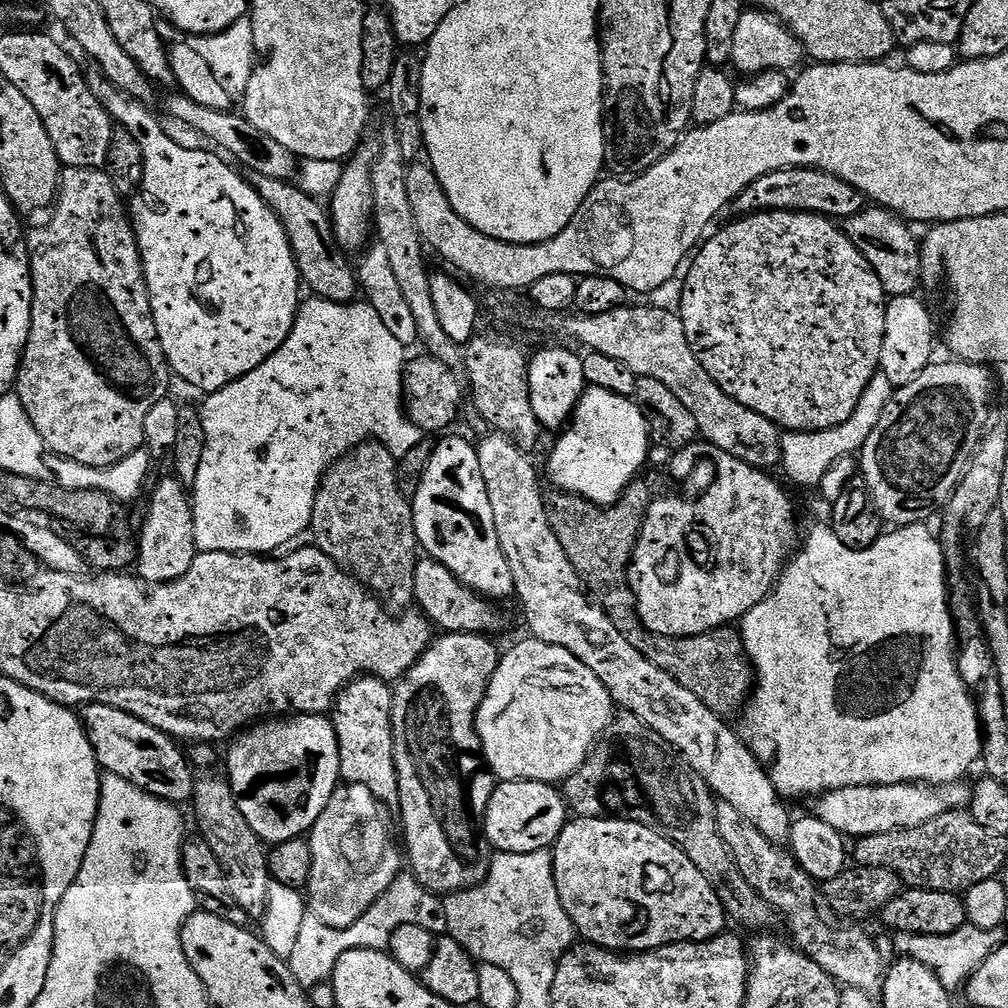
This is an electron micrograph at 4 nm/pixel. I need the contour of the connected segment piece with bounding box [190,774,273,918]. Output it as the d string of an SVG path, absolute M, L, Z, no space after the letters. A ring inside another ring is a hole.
M204 774L197 779L196 790L192 793L190 801L191 807L196 807L196 824L200 827L199 839L204 840L206 846L210 846L210 850L214 850L214 854L218 854L218 862L222 862L226 882L230 882L230 894L234 894L234 902L238 902L238 906L242 906L242 910L246 910L249 918L263 917L267 910L267 894L273 882L272 872L268 868L269 849L264 841L258 838L258 834L254 834L254 830L250 830L250 822L246 822L246 818L242 818L240 802L232 793L232 786L227 779L223 775L208 775L212 774Z

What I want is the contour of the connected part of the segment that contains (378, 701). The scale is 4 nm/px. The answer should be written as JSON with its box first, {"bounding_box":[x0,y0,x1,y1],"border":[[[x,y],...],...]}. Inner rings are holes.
{"bounding_box":[330,676,400,805],"border":[[[361,676],[352,681],[336,698],[330,719],[340,747],[340,774],[348,784],[361,784],[384,804],[399,805],[400,787],[394,762],[392,737],[393,689],[375,676]]]}

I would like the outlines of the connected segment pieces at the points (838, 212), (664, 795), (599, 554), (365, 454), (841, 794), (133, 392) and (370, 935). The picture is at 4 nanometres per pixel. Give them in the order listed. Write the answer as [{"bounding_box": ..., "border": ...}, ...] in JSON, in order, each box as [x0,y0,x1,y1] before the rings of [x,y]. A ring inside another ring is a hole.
[{"bounding_box":[730,168,866,222],"border":[[[783,168],[766,174],[746,186],[730,205],[731,211],[736,211],[735,215],[740,218],[754,212],[809,212],[837,222],[849,220],[854,214],[863,212],[865,207],[866,197],[850,186],[850,182],[842,182],[842,178],[816,168]]]},{"bounding_box":[562,711,778,934],"border":[[[621,711],[613,719],[609,729],[600,737],[595,748],[586,758],[586,762],[578,771],[563,781],[562,791],[568,807],[577,817],[605,818],[619,817],[621,820],[638,822],[647,828],[653,828],[658,835],[665,836],[671,844],[684,849],[684,853],[698,866],[698,870],[715,887],[716,896],[724,908],[724,915],[729,921],[749,928],[752,934],[764,934],[775,926],[778,921],[776,909],[742,878],[742,870],[734,862],[726,842],[722,842],[722,834],[718,834],[717,797],[712,795],[708,784],[684,760],[662,734],[658,734],[646,722],[638,719],[633,712]]]},{"bounding_box":[544,478,754,718],"border":[[[640,478],[633,480],[624,491],[624,495],[616,503],[607,506],[592,504],[588,500],[583,500],[581,496],[571,496],[568,492],[553,491],[553,496],[549,495],[544,502],[548,521],[558,542],[562,542],[562,550],[566,550],[566,558],[570,558],[574,570],[584,581],[585,589],[610,618],[610,622],[618,626],[618,630],[628,639],[630,646],[634,646],[634,650],[638,650],[650,662],[654,662],[654,666],[666,670],[666,674],[670,674],[682,686],[686,686],[686,690],[690,690],[690,694],[694,694],[706,706],[710,706],[710,710],[714,710],[719,716],[732,718],[736,711],[737,715],[745,707],[746,701],[754,691],[754,669],[744,650],[743,635],[735,627],[725,626],[697,636],[656,636],[644,629],[644,624],[636,613],[636,599],[632,587],[628,585],[628,568],[632,564],[632,555],[640,538],[648,507],[652,505],[654,499],[653,493],[648,493],[648,488],[642,481]]]},{"bounding_box":[310,442,418,610],"border":[[[365,442],[336,461],[320,480],[320,489],[314,498],[310,532],[316,535],[315,547],[321,548],[335,564],[359,580],[368,591],[387,601],[393,609],[404,610],[416,599],[418,541],[411,503],[402,490],[398,490],[397,459],[395,451],[386,445]]]},{"bounding_box":[814,782,972,838],"border":[[[957,782],[937,790],[923,784],[875,784],[854,786],[829,792],[815,801],[814,814],[826,826],[834,826],[845,838],[877,836],[887,832],[903,832],[906,828],[920,828],[944,812],[964,810],[972,803],[972,789]]]},{"bounding_box":[14,168,170,468],"border":[[[64,168],[60,177],[60,190],[56,194],[56,202],[51,209],[52,217],[45,228],[36,228],[27,233],[28,261],[32,263],[32,321],[30,334],[24,347],[24,357],[20,360],[20,372],[16,375],[14,395],[20,399],[26,414],[30,414],[30,422],[34,422],[34,430],[42,434],[44,445],[59,456],[74,462],[82,462],[82,466],[91,468],[109,468],[122,462],[134,450],[145,447],[144,427],[146,414],[159,400],[165,399],[168,392],[168,376],[170,369],[168,360],[158,338],[158,330],[154,326],[148,283],[144,277],[144,263],[140,261],[140,247],[136,241],[136,232],[132,229],[129,209],[125,197],[110,182],[107,171],[98,168]]]},{"bounding_box":[286,874,448,990],"border":[[[401,874],[377,898],[376,905],[368,910],[362,918],[358,918],[358,922],[354,922],[354,926],[331,928],[317,916],[309,915],[301,928],[294,952],[286,960],[286,963],[291,968],[294,978],[303,988],[315,990],[325,982],[331,981],[332,972],[338,966],[338,958],[342,958],[342,954],[346,954],[351,948],[387,949],[394,938],[394,932],[400,926],[407,924],[422,926],[422,930],[430,930],[437,934],[444,934],[448,931],[444,900],[435,892],[421,886],[415,876]]]}]

